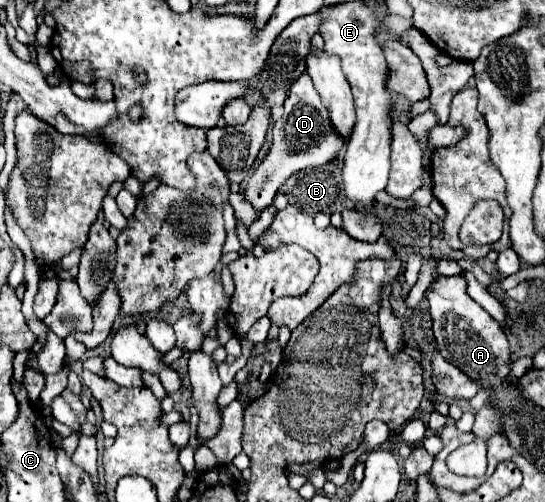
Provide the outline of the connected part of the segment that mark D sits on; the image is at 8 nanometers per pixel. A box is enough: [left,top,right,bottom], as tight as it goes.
[245,74,347,212]

